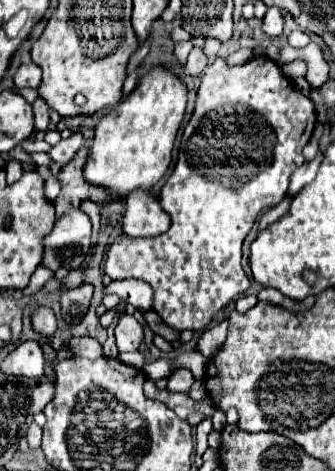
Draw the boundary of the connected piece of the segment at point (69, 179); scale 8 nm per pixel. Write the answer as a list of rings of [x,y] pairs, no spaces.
[[[82,147],[70,163],[60,167],[58,181],[62,185],[62,191],[60,191],[56,201],[68,201],[68,203],[74,203],[78,207],[86,199],[94,201],[94,203],[98,203],[98,201],[102,203],[104,199],[110,197],[110,193],[104,187],[96,187],[96,185],[90,185],[84,181],[82,167],[86,163],[86,155],[88,155],[88,149]]]

